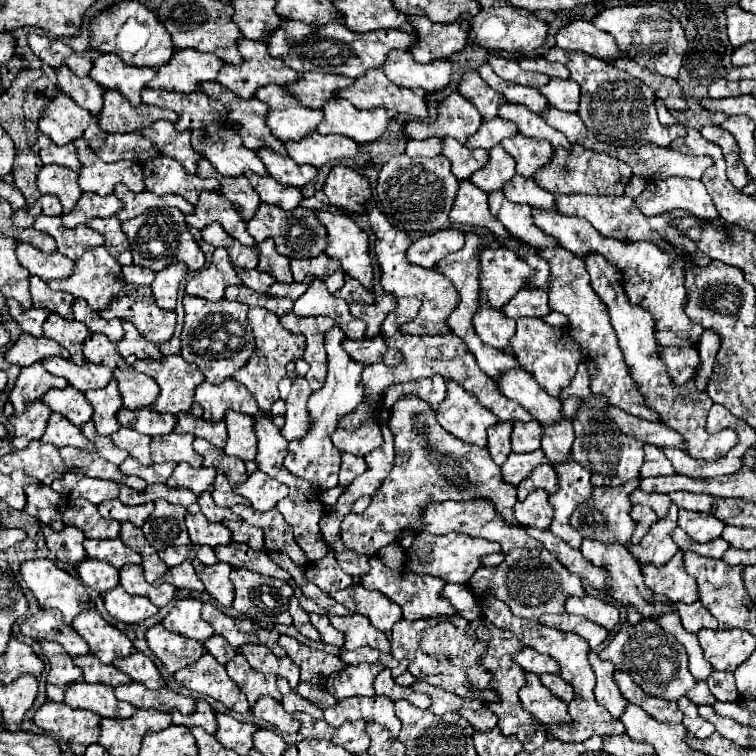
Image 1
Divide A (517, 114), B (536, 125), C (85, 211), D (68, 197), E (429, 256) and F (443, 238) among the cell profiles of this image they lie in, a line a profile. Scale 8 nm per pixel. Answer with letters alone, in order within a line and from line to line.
A B
C
D
E F

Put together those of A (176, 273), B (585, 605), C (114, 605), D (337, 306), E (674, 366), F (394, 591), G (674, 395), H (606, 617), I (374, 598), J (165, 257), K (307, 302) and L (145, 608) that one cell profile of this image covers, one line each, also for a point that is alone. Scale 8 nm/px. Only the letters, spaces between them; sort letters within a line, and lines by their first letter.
A
B H
C L
D K
E
F
G
I
J

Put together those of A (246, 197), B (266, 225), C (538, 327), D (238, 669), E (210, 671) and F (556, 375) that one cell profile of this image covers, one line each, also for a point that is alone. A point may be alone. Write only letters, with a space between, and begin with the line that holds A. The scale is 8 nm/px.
A
B
C F
D
E

